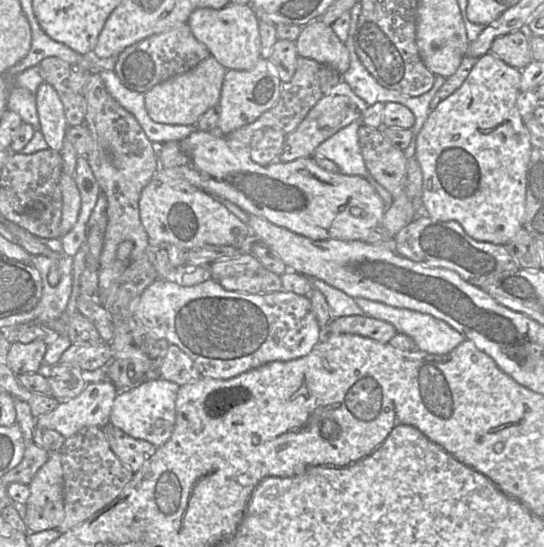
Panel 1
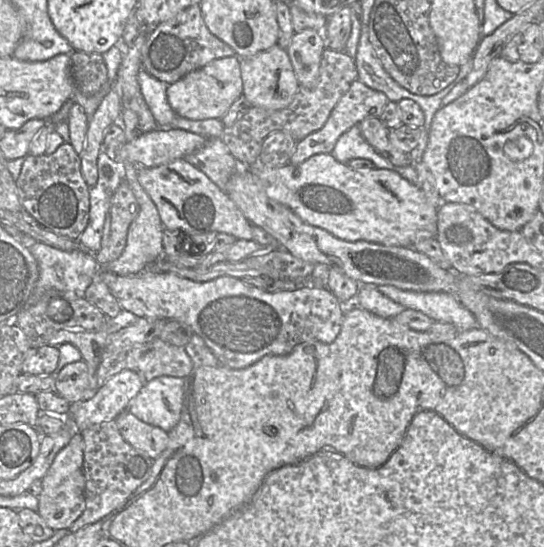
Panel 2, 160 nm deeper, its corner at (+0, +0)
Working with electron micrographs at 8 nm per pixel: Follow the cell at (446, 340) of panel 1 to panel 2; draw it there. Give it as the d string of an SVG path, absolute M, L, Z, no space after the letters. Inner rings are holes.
M391 285L378 286L377 289L406 309L420 311L434 322L450 323L457 331L466 331L478 326L474 315L451 294L405 291Z

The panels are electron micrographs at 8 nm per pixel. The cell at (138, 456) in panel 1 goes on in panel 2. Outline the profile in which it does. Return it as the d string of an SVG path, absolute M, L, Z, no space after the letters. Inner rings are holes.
M128 411L119 414L114 421L122 438L152 459L157 459L168 445L169 432L139 420Z

